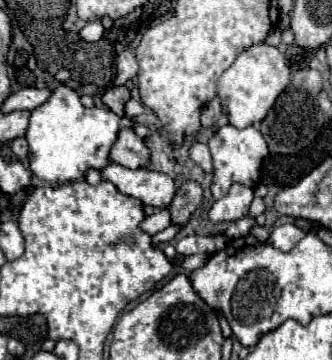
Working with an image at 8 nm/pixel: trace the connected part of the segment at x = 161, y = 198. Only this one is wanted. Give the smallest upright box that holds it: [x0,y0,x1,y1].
[102,164,176,208]

